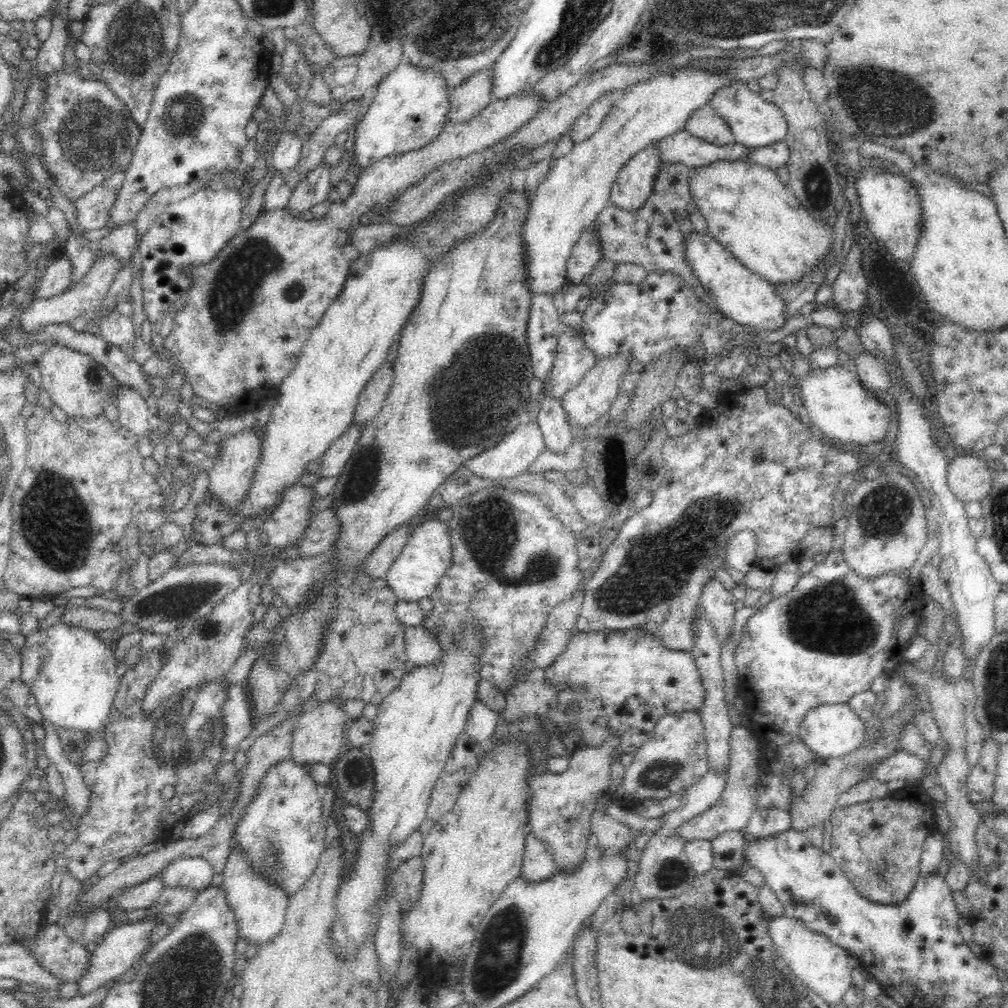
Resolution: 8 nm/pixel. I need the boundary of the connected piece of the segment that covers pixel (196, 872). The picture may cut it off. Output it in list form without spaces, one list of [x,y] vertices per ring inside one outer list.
[[[201,856],[173,860],[160,875],[167,887],[184,887],[200,891],[212,882],[214,867]]]

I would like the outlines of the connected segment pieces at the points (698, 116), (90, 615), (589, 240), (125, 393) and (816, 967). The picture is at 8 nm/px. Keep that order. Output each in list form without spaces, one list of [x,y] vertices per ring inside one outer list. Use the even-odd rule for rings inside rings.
[[[709,103],[697,108],[686,118],[683,130],[701,140],[720,145],[735,143],[727,122],[717,115]]]
[[[67,601],[63,606],[59,619],[60,623],[75,625],[94,633],[100,630],[116,631],[118,626],[124,624],[119,616],[110,611],[102,611],[90,606],[76,606],[71,601]]]
[[[590,226],[588,230],[582,232],[568,259],[566,266],[568,284],[571,282],[579,284],[584,275],[591,272],[600,259],[599,242],[595,230]]]
[[[122,385],[117,388],[117,420],[134,435],[142,437],[149,429],[150,408],[145,394],[132,386]]]
[[[780,915],[769,916],[767,929],[778,956],[811,992],[818,994],[829,1006],[839,1006],[852,986],[851,970],[860,964],[858,957],[832,943],[823,934],[810,930],[804,921]]]

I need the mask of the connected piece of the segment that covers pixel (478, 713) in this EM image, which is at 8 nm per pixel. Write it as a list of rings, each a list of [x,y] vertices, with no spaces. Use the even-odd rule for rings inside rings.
[[[476,699],[469,708],[469,715],[465,722],[465,731],[480,743],[490,739],[498,726],[499,713]]]

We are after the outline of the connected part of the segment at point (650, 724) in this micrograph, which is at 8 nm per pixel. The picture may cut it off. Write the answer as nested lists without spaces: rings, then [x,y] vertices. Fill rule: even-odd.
[[[639,629],[582,632],[574,631],[566,648],[543,668],[544,684],[553,686],[555,697],[550,702],[546,720],[556,725],[568,726],[579,732],[582,746],[600,748],[606,740],[617,738],[619,743],[611,754],[619,760],[622,754],[634,752],[650,736],[657,720],[677,712],[698,711],[704,700],[704,691],[693,658],[688,651],[664,648],[653,635]],[[576,703],[576,708],[567,714],[567,706]]]

